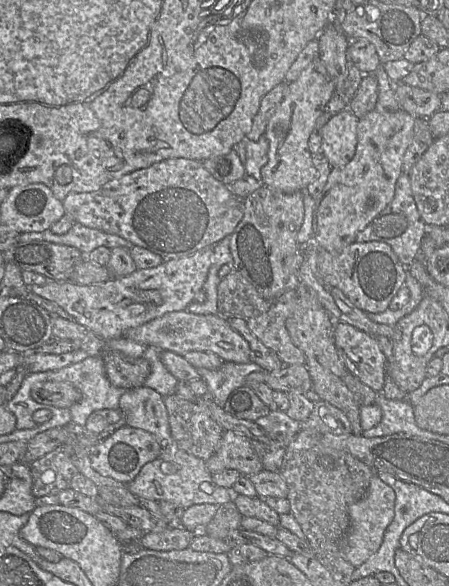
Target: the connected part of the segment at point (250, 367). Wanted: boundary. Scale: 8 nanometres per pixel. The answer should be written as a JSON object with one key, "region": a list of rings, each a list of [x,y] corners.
{"region":[[[223,362],[214,370],[196,368],[208,387],[208,394],[213,401],[223,408],[231,392],[243,385],[246,385],[246,377],[252,372],[263,371],[264,369],[255,362],[234,363]]]}

